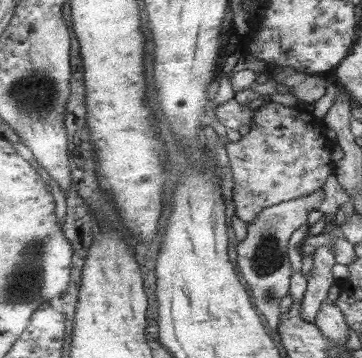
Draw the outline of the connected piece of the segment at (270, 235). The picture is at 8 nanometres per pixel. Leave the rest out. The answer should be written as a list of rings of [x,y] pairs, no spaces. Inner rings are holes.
[[[323,190],[313,193],[311,195],[306,195],[299,199],[294,199],[291,201],[284,201],[277,205],[266,207],[264,211],[261,211],[259,217],[251,225],[247,227],[247,235],[234,247],[236,249],[236,262],[241,268],[241,275],[245,278],[247,283],[250,283],[250,290],[253,292],[253,297],[255,299],[254,303],[257,304],[258,310],[265,315],[265,321],[270,327],[272,334],[279,335],[277,333],[278,325],[281,321],[281,299],[287,297],[291,293],[291,280],[293,275],[293,269],[291,269],[291,261],[289,261],[289,255],[286,251],[289,251],[289,241],[293,237],[293,231],[297,231],[301,225],[307,224],[307,217],[309,217],[309,212],[311,210],[317,211],[319,203],[325,199]]]

